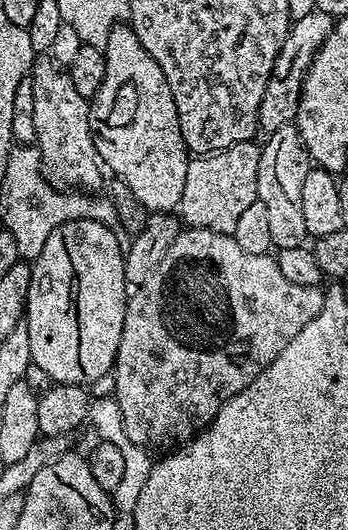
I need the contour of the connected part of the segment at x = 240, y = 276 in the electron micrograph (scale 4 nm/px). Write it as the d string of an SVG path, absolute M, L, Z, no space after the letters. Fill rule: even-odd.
M185 228L170 243L170 251L162 255L158 267L142 282L135 286L134 292L129 296L127 305L124 306L124 322L122 323L122 339L118 343L114 372L117 379L115 399L118 407L122 407L122 423L126 426L126 436L130 443L145 451L157 449L157 454L163 455L171 450L180 448L185 441L191 441L197 433L208 428L208 424L218 415L218 411L238 391L245 389L251 383L253 377L257 377L270 362L322 311L324 306L324 289L320 285L314 287L302 287L298 283L290 283L282 271L278 271L275 256L263 253L262 255L250 255L250 251L242 251L238 243L227 233L210 231L209 229Z

